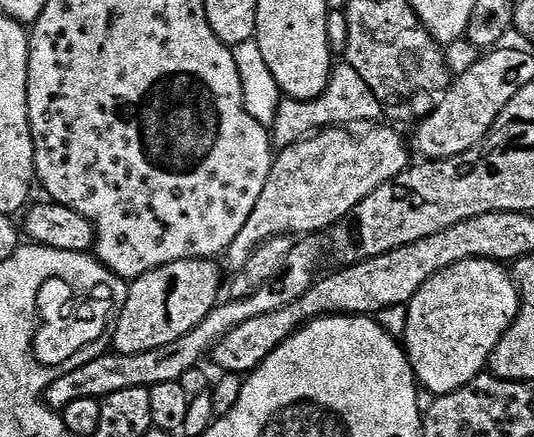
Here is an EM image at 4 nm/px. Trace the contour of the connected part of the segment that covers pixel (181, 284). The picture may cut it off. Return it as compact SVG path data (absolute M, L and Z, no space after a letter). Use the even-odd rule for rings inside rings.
M202 257L182 259L135 278L128 286L128 298L111 330L111 348L117 353L134 355L182 339L221 300L222 281L220 285L220 269L216 264L215 260Z

